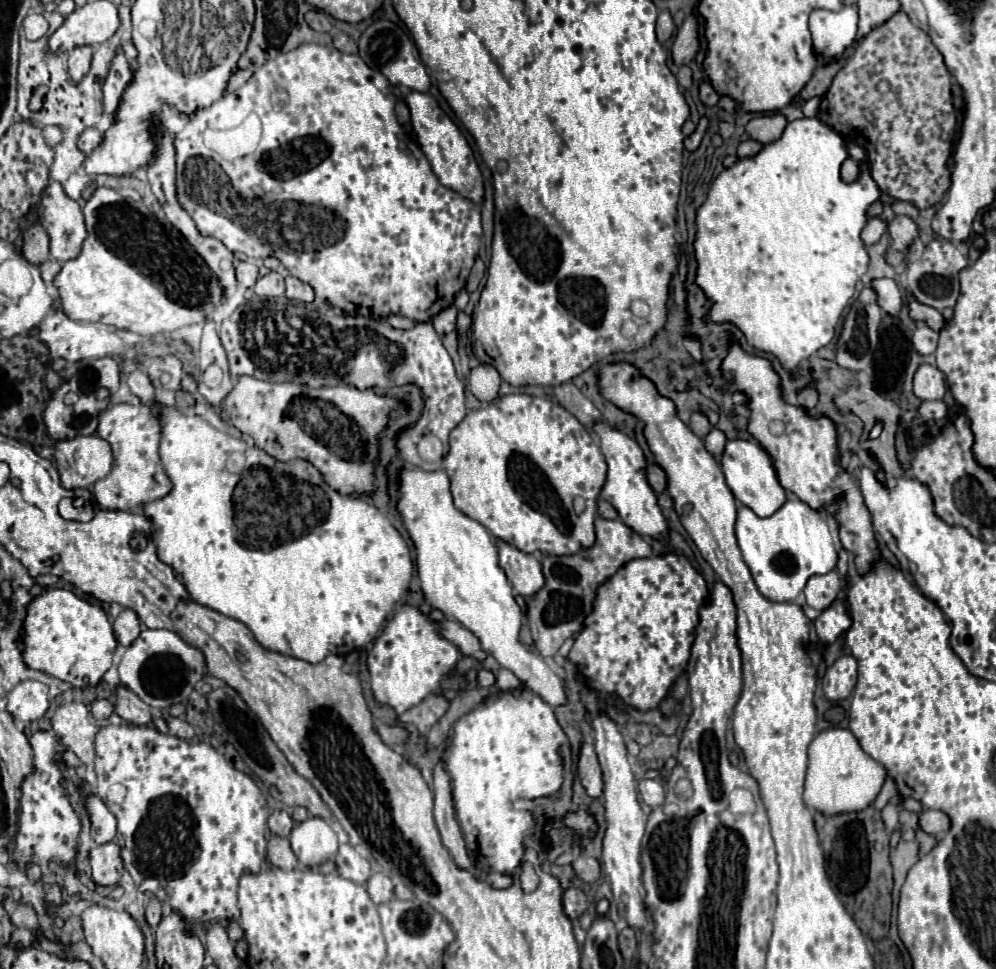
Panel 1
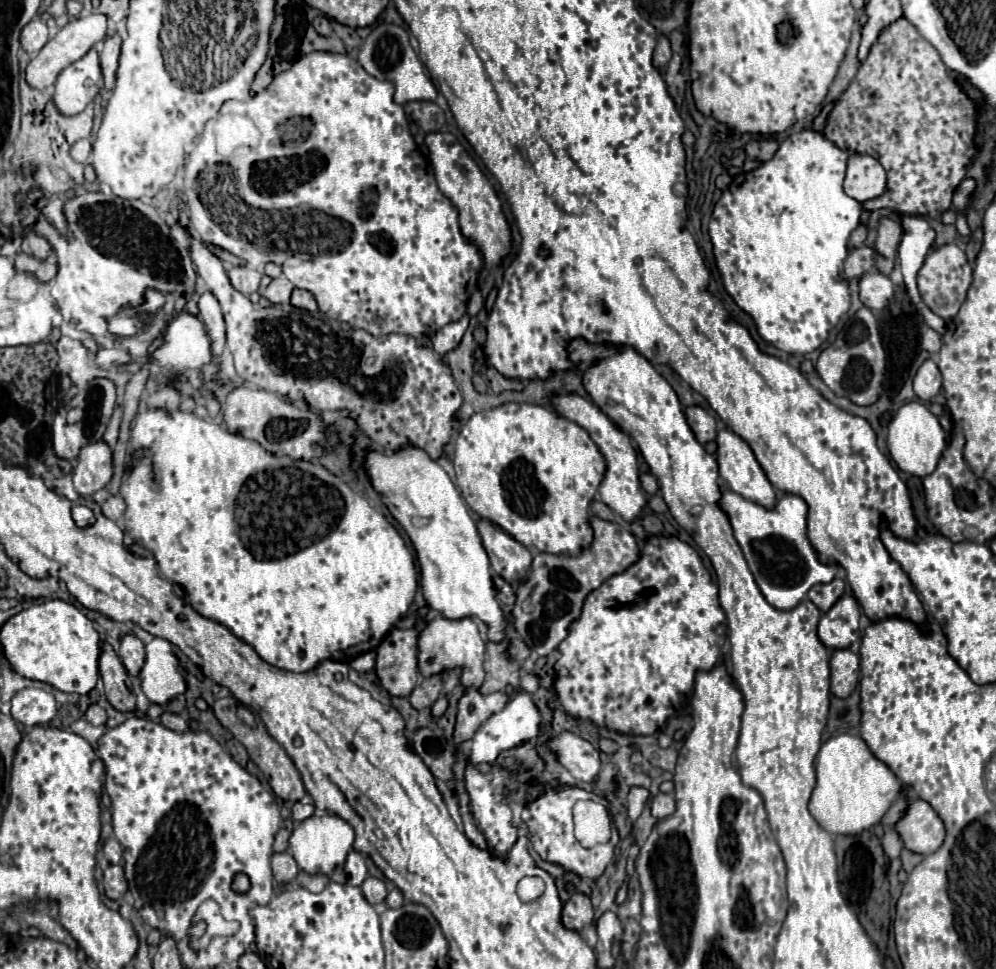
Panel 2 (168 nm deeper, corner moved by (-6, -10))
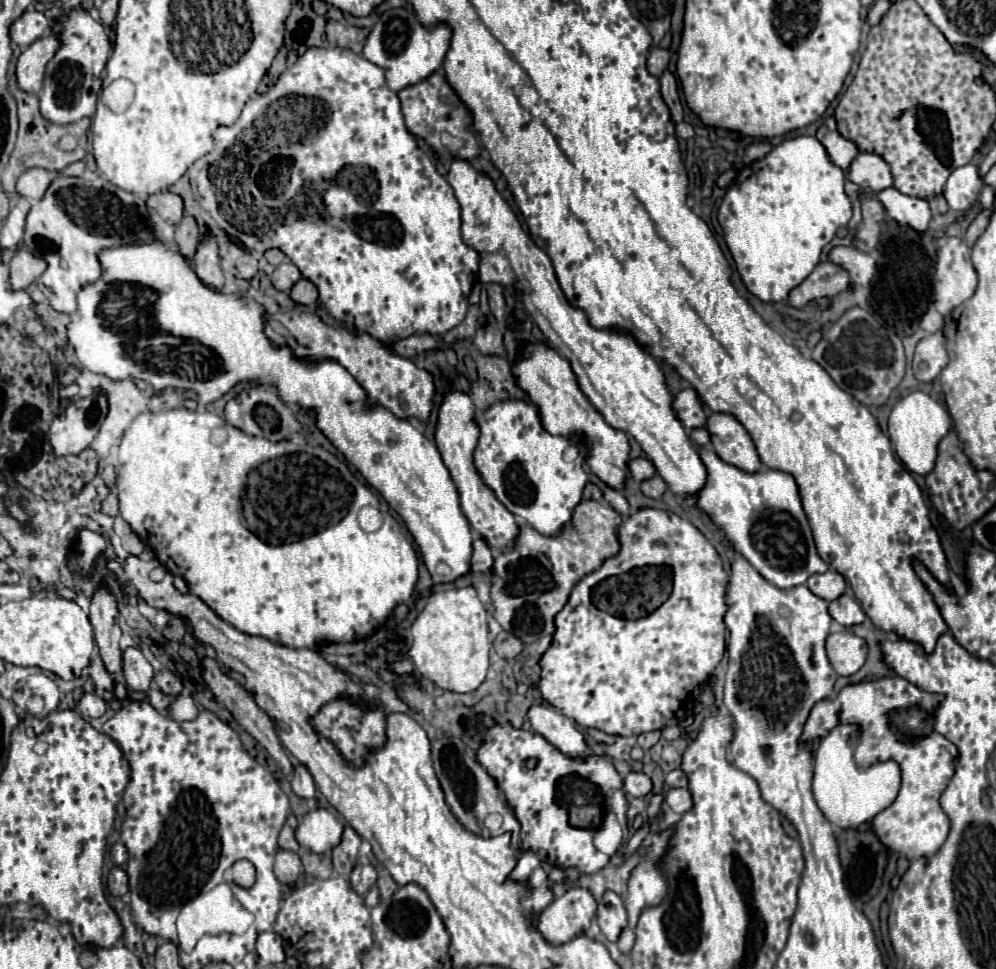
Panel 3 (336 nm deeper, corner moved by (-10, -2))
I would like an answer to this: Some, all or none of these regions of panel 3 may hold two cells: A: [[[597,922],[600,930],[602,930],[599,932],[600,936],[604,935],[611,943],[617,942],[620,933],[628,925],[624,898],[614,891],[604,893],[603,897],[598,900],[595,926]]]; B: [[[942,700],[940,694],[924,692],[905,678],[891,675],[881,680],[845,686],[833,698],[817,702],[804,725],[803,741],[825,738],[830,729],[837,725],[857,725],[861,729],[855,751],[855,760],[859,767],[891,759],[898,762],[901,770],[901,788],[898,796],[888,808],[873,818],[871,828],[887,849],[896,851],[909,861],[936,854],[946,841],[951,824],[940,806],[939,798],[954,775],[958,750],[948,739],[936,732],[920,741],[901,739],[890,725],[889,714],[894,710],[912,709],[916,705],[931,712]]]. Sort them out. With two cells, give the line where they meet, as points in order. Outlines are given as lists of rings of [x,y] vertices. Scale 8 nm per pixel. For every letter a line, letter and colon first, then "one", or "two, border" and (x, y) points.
A: one
B: one

